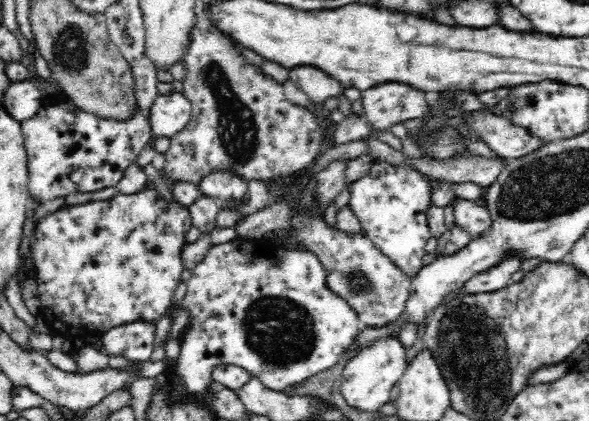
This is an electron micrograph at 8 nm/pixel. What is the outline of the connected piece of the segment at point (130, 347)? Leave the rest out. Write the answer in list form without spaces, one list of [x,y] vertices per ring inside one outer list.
[[[133,320],[102,333],[98,346],[109,356],[148,360],[155,344],[155,320]]]

